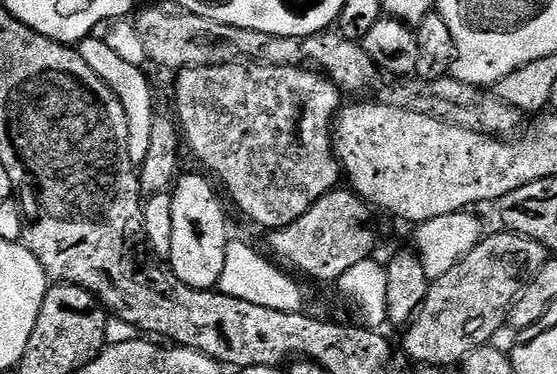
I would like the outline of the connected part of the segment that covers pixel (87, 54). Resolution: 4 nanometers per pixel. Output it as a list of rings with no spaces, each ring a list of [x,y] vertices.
[[[90,36],[84,38],[82,42],[76,43],[75,48],[79,56],[83,56],[87,68],[99,76],[115,92],[115,96],[123,104],[123,112],[127,112],[127,152],[135,164],[141,163],[147,156],[147,147],[151,144],[151,128],[155,121],[153,114],[153,86],[149,83],[149,78],[144,74],[145,70],[133,63],[128,63],[123,56],[119,56],[105,38]]]

